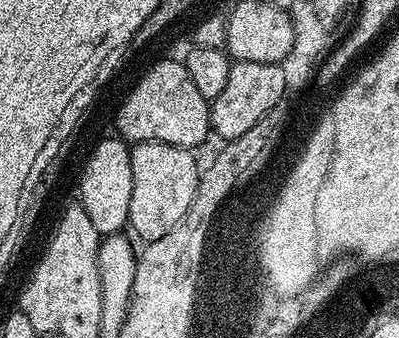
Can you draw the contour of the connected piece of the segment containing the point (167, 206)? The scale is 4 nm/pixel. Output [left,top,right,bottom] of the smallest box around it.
[129,143,200,243]

